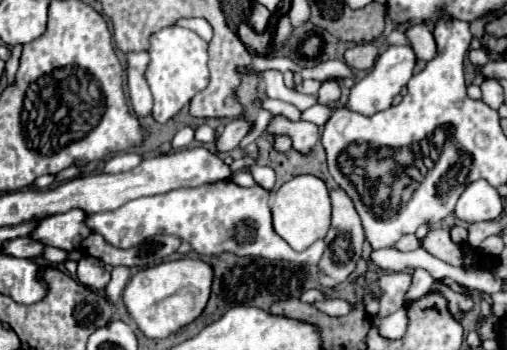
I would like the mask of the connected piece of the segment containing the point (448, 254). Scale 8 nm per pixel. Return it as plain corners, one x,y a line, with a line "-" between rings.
431,229
423,239
423,247
433,257
437,257
449,265
455,265
455,267
465,265
465,247
453,243
445,229

